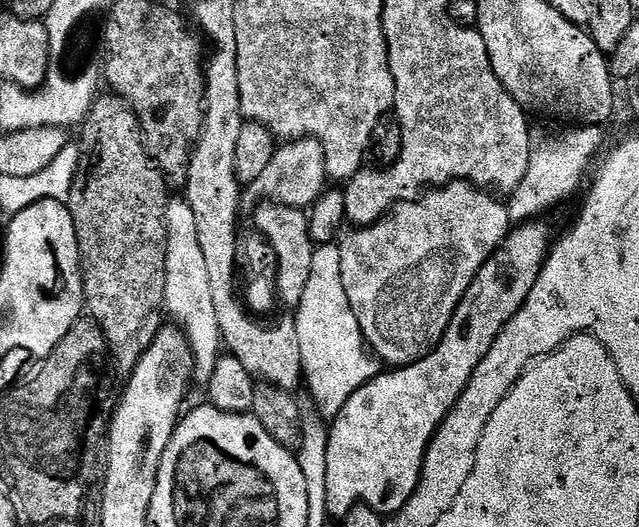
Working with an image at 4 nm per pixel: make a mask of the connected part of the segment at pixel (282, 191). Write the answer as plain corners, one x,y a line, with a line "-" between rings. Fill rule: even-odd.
291,140
277,147
274,158
270,158
270,163
266,170
262,170
262,175
254,178
254,182
243,189
242,204
248,210
255,209
256,205
265,202
308,210
324,195
324,183
329,183
329,180
324,147
316,140

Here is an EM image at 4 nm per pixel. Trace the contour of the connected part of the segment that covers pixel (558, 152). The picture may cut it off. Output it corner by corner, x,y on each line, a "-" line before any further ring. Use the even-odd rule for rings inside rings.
601,125
578,126
564,136
552,140
548,146
537,145
530,156
526,178
509,195
508,213
514,224
527,223
550,208
568,199
580,186
594,156
597,154
605,129

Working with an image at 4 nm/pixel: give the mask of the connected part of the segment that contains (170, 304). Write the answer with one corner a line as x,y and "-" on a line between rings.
176,198
169,199
164,208
164,217
166,218
166,270
164,271
164,302
163,311
172,315
171,323
183,332
188,340
188,345
192,348
192,358
196,361
195,379
200,382
206,382
210,374
214,374
216,361
222,355
222,341
220,338
220,327
218,326
218,317
214,311
214,301
210,291
210,281
206,270
206,257
202,254
202,246
198,242
198,221
194,219
194,210
190,210
187,199

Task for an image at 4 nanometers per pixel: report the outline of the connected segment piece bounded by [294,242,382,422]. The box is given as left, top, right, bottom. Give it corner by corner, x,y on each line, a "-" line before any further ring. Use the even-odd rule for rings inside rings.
339,243
321,244
316,248
314,262
310,266
310,279
302,302
295,305
294,323
298,330
298,346
302,350
303,383
316,403
316,408
328,422
350,402
353,394
364,384
379,376
382,368
366,347
364,335
354,318
350,298
342,286
342,254

